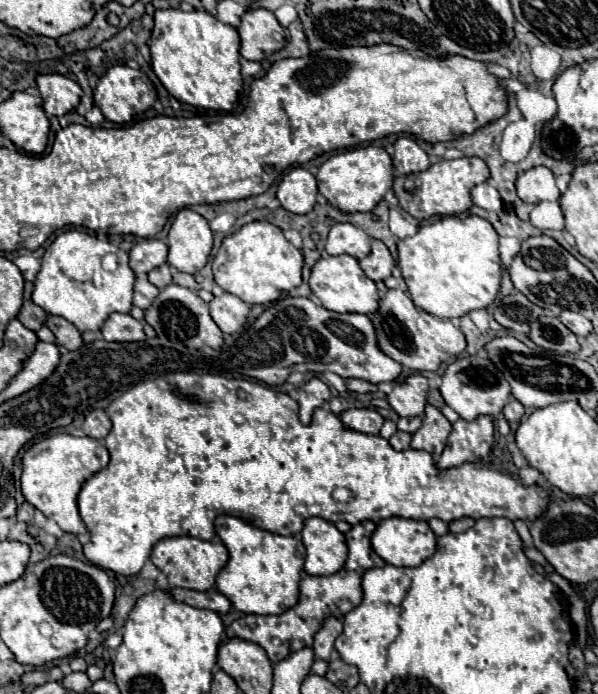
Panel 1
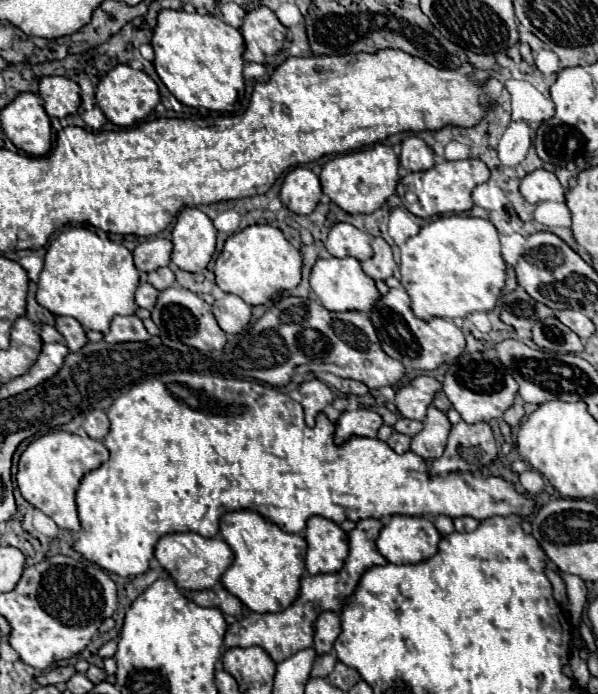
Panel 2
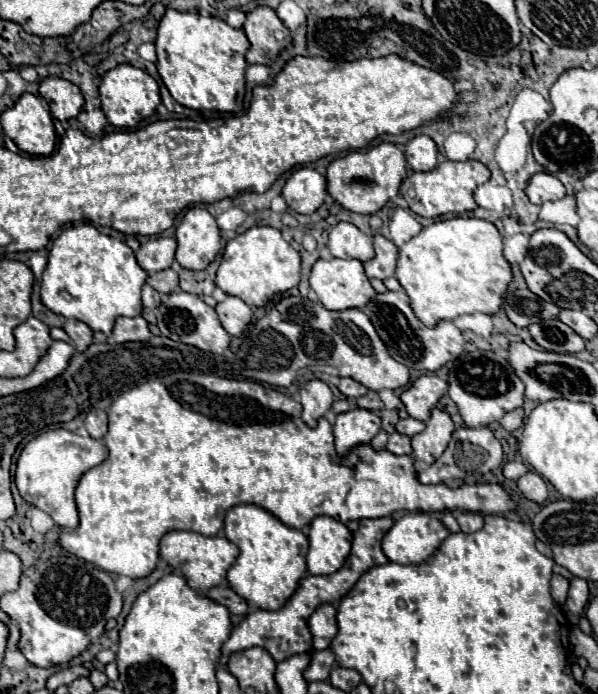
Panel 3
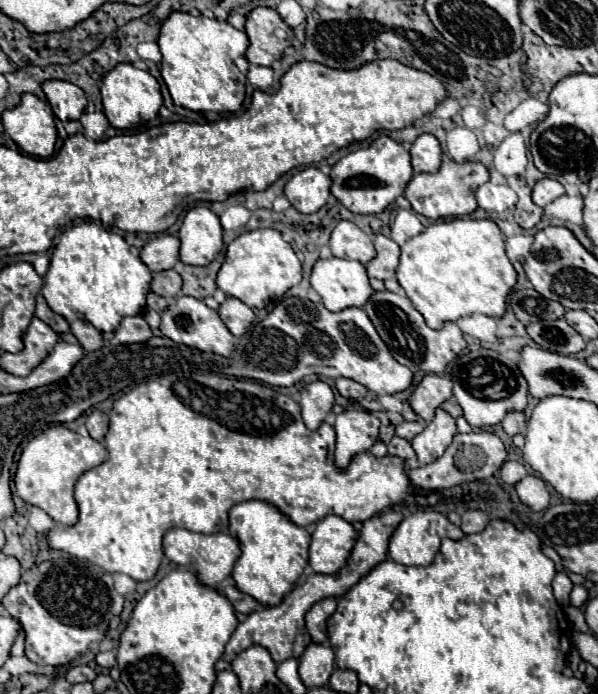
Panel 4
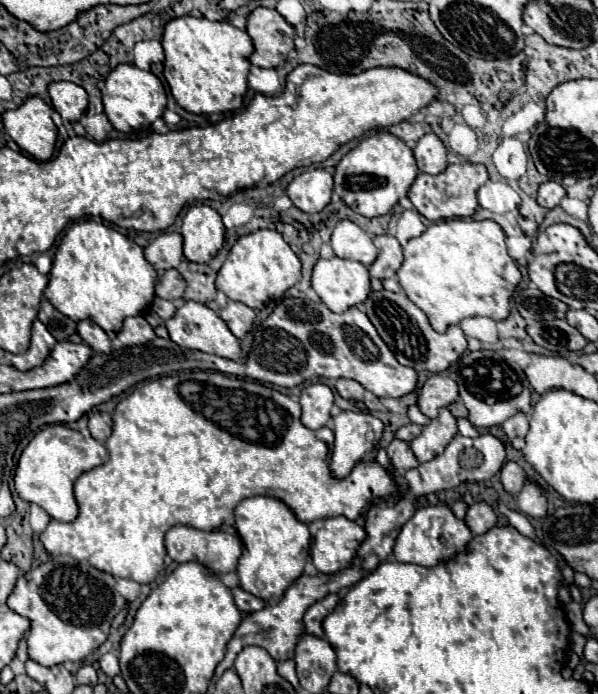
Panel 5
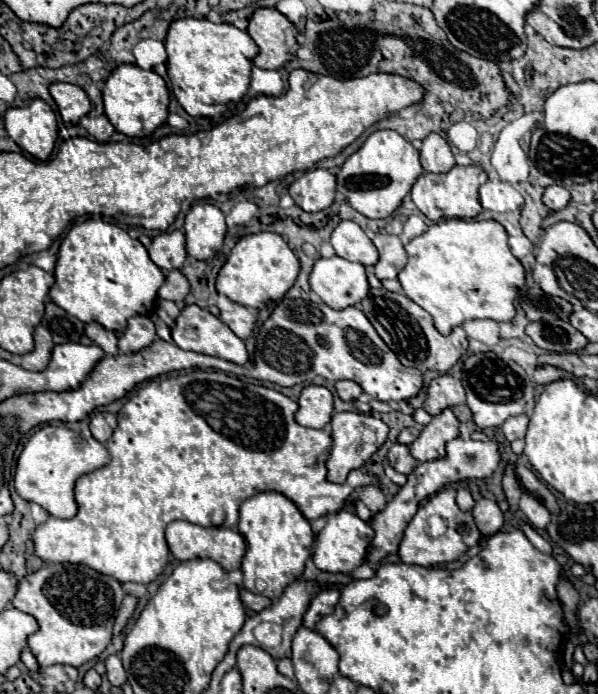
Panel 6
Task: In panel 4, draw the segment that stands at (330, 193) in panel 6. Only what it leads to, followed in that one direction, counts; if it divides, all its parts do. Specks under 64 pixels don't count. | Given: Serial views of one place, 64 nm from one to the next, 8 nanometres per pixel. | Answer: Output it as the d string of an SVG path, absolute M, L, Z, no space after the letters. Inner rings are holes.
M304 168L288 180L284 196L298 212L314 214L330 196L330 178L318 168Z

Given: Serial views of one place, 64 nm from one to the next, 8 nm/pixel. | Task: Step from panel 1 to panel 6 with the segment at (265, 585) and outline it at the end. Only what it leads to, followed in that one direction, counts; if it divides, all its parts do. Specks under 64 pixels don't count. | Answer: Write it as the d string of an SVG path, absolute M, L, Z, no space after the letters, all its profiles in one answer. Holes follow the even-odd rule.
M260 492L242 502L238 530L248 546L242 560L244 588L278 600L284 588L302 576L304 564L312 554L314 536L310 522L286 496L278 492Z

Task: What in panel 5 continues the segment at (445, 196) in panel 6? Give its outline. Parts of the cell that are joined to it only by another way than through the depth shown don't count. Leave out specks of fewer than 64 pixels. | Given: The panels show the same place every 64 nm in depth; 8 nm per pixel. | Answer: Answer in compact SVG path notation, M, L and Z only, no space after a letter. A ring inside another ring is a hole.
M448 164L448 168L436 176L432 174L418 174L414 184L408 190L408 198L414 208L426 216L428 220L442 220L442 218L470 218L476 208L476 190L488 182L486 166L482 164Z

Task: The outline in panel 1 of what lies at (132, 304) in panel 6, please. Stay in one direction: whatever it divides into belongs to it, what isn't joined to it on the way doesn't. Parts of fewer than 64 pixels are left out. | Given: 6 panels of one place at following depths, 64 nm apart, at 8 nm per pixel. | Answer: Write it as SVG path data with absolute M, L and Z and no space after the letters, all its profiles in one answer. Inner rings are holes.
M62 232L42 256L42 268L34 280L32 300L48 314L62 316L76 324L80 332L100 330L112 312L130 312L134 272L128 266L128 254L110 242L102 242L86 232Z

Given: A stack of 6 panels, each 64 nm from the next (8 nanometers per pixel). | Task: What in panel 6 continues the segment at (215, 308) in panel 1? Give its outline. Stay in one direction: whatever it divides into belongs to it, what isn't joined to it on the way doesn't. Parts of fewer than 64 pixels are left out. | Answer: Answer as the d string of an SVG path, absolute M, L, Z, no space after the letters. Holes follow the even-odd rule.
M236 304L234 310L230 312L222 312L220 318L224 320L224 324L228 324L228 328L232 328L232 332L236 332L236 336L240 336L242 340L246 340L252 334L256 316L250 308Z

